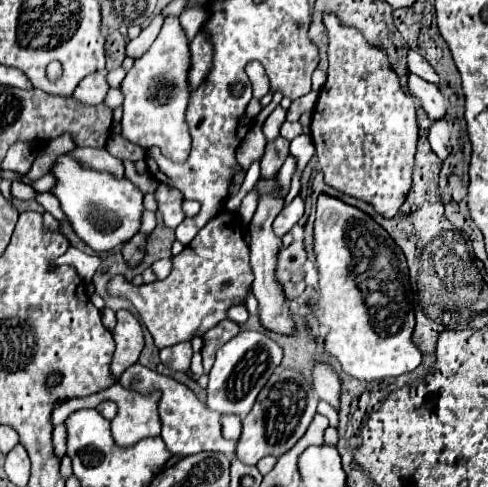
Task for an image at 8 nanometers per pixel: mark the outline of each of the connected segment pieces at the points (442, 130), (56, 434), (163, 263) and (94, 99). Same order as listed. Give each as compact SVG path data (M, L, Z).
M433 121L431 127L429 127L429 143L431 143L431 149L435 151L435 155L443 161L449 151L451 151L451 143L449 143L449 127L445 121Z
M57 425L53 429L53 445L55 445L55 455L63 457L65 455L65 427Z
M160 259L156 261L152 266L152 270L159 280L163 280L169 275L172 267L172 259Z
M105 71L101 73L93 73L93 75L87 75L75 89L73 93L73 99L79 101L79 103L85 103L85 105L99 105L105 95L107 95L107 81L105 81Z

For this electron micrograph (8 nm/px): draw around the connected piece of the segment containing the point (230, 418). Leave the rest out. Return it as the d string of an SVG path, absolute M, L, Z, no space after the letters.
M223 415L221 417L221 431L223 431L223 437L237 441L239 433L241 433L241 419L237 415Z

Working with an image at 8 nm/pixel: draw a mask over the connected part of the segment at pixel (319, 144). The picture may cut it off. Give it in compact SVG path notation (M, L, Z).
M323 17L329 35L329 77L321 89L311 119L311 137L325 181L335 189L363 199L385 217L395 217L405 193L411 187L411 167L417 145L417 123L413 97L401 91L399 79L391 69L385 51L369 47L363 35L353 27L343 27L337 17Z

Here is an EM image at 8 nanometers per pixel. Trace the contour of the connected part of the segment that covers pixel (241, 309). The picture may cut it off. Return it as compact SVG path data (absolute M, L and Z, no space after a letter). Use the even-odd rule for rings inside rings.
M245 303L231 305L231 309L227 309L227 319L235 321L237 325L243 325L243 323L249 319L249 313L247 313L247 307L245 307Z

